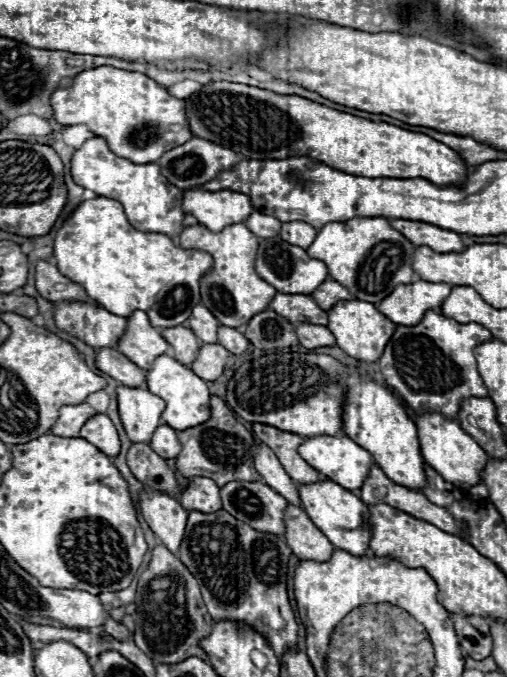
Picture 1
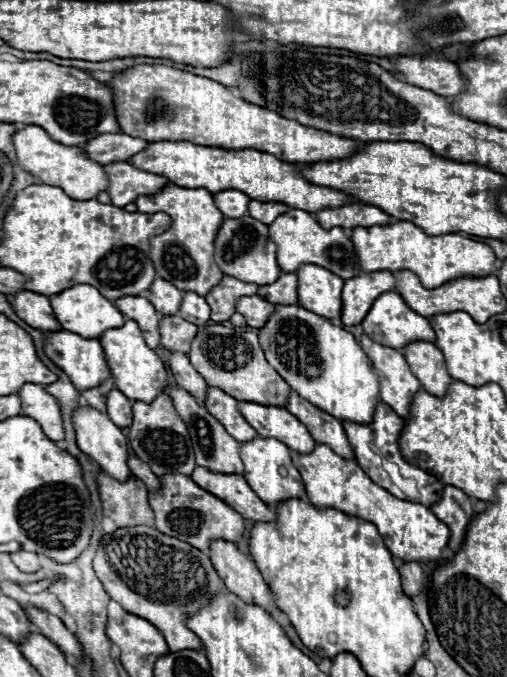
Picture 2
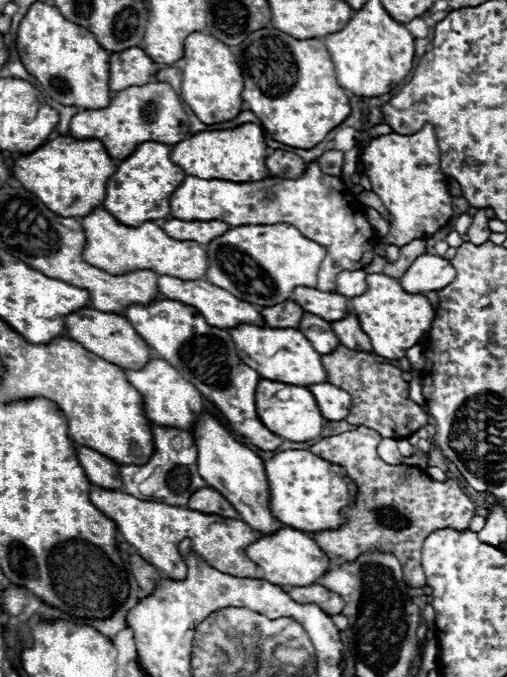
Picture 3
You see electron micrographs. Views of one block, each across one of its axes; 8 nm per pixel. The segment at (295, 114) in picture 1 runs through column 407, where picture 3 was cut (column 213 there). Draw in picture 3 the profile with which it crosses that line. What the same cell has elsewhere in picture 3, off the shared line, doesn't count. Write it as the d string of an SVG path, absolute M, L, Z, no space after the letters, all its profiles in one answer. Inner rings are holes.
M246 122L232 130L196 132L192 138L172 146L170 160L176 166L180 166L188 176L198 176L206 180L218 178L218 180L230 180L230 182L256 182L268 176L268 168L266 168L268 152L270 150L266 146L262 126Z

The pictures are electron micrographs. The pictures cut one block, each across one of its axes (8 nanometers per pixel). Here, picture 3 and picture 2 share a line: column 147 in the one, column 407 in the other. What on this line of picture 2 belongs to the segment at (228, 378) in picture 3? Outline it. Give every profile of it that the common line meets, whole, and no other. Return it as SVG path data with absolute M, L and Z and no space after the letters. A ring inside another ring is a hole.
M398 292L380 294L366 314L362 326L364 334L398 350L402 350L408 342L436 340L430 322L416 314Z

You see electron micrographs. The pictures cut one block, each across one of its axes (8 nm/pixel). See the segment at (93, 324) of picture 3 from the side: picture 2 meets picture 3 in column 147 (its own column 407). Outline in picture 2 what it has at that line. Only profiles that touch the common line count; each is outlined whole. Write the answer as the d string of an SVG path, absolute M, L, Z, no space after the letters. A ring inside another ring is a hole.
M416 340L404 346L404 358L412 370L412 374L420 380L422 388L434 396L444 396L448 384L452 382L446 372L442 352L424 340Z

